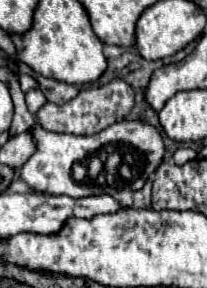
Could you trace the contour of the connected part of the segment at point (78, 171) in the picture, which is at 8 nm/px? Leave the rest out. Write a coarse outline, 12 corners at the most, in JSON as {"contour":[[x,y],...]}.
{"contour":[[118,121],[90,137],[34,123],[18,177],[78,199],[140,189],[162,135]]}

